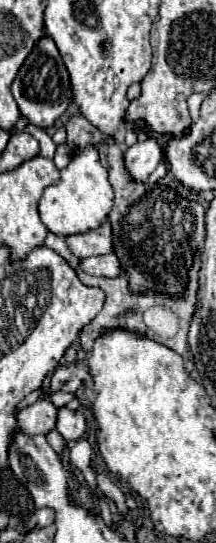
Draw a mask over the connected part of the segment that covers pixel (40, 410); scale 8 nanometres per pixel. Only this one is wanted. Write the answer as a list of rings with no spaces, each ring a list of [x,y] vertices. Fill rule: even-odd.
[[[38,399],[36,403],[24,407],[18,413],[18,427],[28,435],[36,435],[36,433],[46,435],[56,425],[56,413],[58,409],[52,405],[52,401]]]

